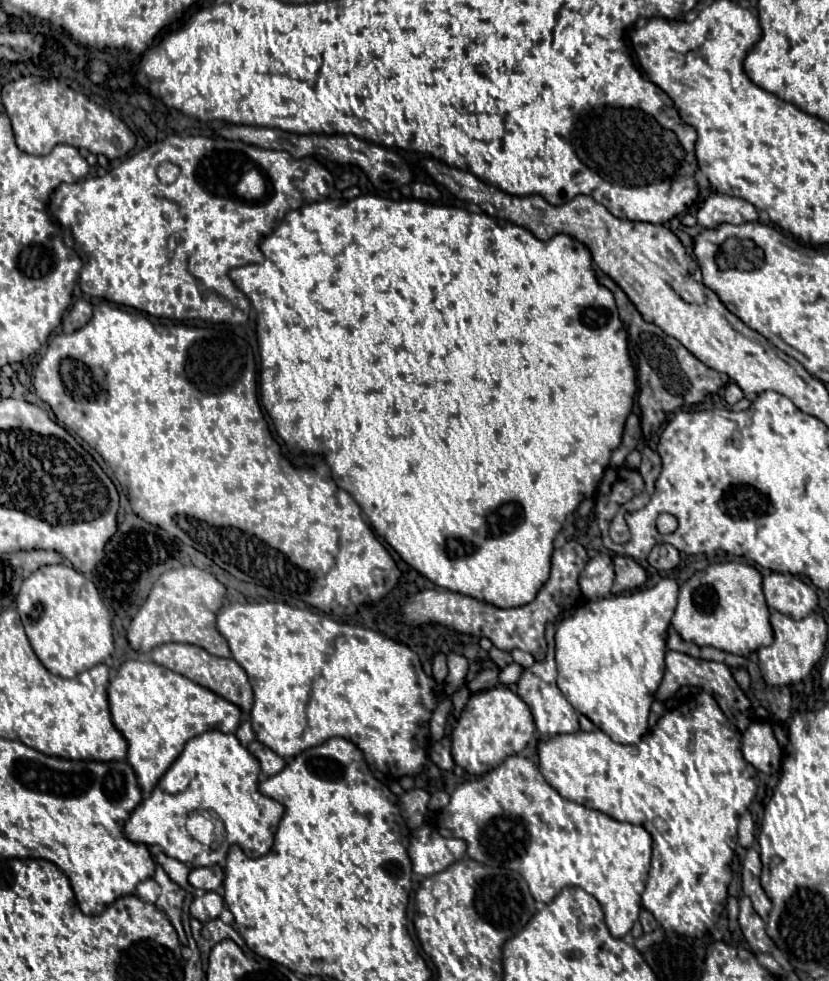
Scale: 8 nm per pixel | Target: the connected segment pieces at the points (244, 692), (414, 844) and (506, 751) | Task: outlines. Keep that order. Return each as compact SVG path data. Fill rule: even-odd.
M163 644L163 646L157 646L153 648L151 652L151 660L157 662L159 666L165 666L189 680L193 680L195 684L219 694L221 698L225 698L227 702L239 706L239 710L247 716L251 706L253 706L253 692L251 692L251 686L247 682L247 674L245 670L233 660L233 658L219 658L219 656L213 656L209 652L205 652L203 648L199 646L193 646L193 644Z
M423 825L412 831L409 842L409 858L413 872L421 876L431 876L443 872L449 864L465 854L467 844L459 838L443 838L437 830Z
M495 686L491 690L473 694L467 700L457 724L459 728L453 728L453 734L451 734L453 760L465 772L475 776L495 768L495 764L501 764L507 756L519 754L535 732L529 706L507 686ZM479 764L485 764L491 768L479 768Z

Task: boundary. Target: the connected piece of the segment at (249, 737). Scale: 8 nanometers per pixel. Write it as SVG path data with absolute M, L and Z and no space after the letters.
M244 719L241 723L247 724L241 724L235 734L239 741L241 742L241 744L243 746L247 746L249 742L254 740L255 734L249 721Z

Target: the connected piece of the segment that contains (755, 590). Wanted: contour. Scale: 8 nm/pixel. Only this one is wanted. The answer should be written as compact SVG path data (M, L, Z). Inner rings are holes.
M745 562L711 564L687 578L679 588L679 604L671 624L687 642L713 646L739 656L749 656L773 640L769 608L761 592L761 574Z

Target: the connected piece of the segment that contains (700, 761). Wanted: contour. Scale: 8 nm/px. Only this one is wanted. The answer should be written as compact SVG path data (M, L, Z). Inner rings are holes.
M701 692L679 708L683 708L683 712L665 712L639 744L623 746L613 742L601 730L579 730L541 740L537 756L539 772L563 798L599 810L619 822L641 824L651 834L653 858L645 892L641 896L645 910L649 910L665 930L683 936L703 936L715 926L725 908L734 859L729 840L737 840L739 816L755 798L757 784L741 754L741 732L725 718L711 694Z

